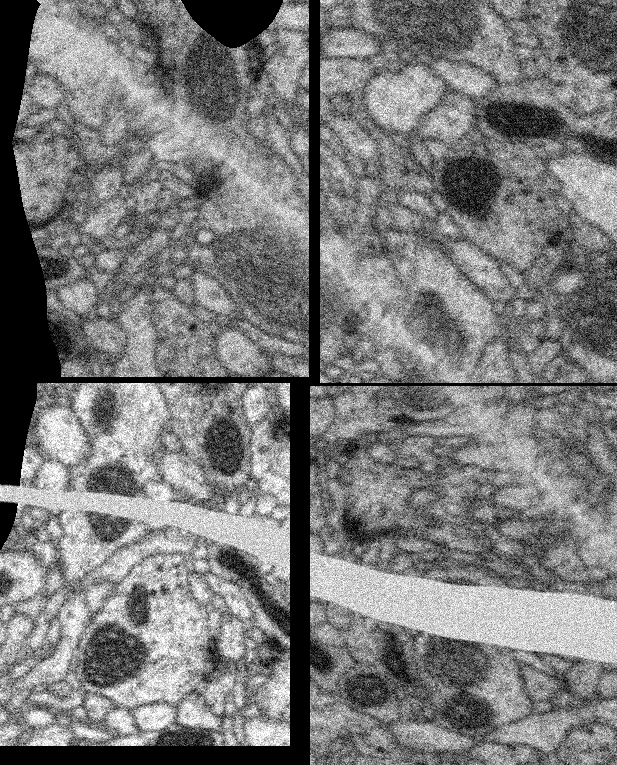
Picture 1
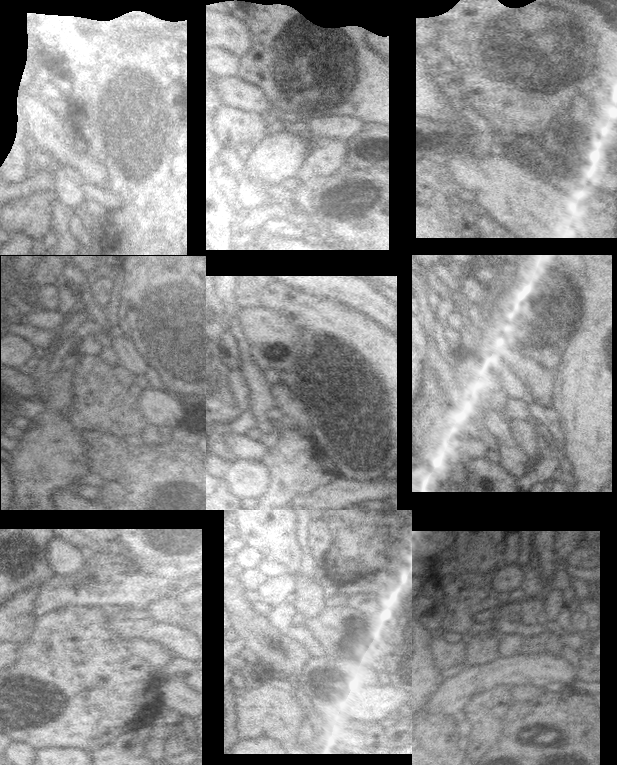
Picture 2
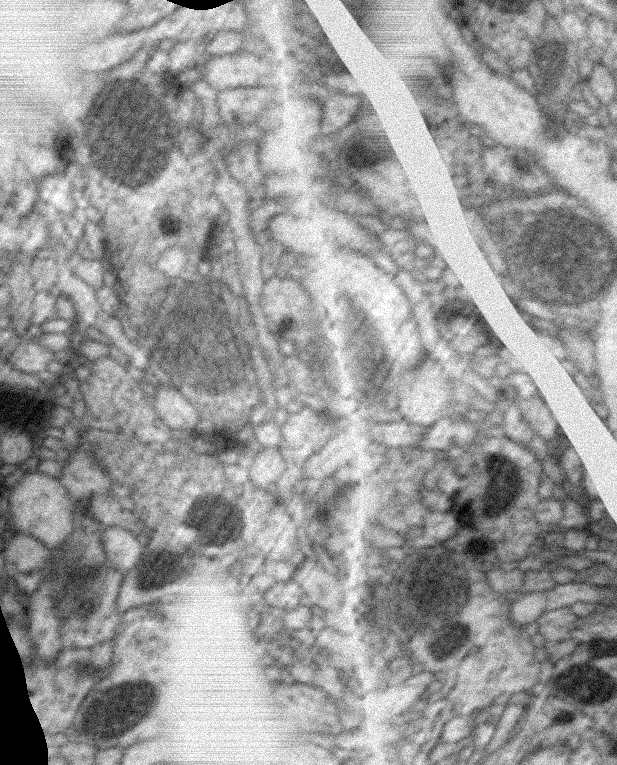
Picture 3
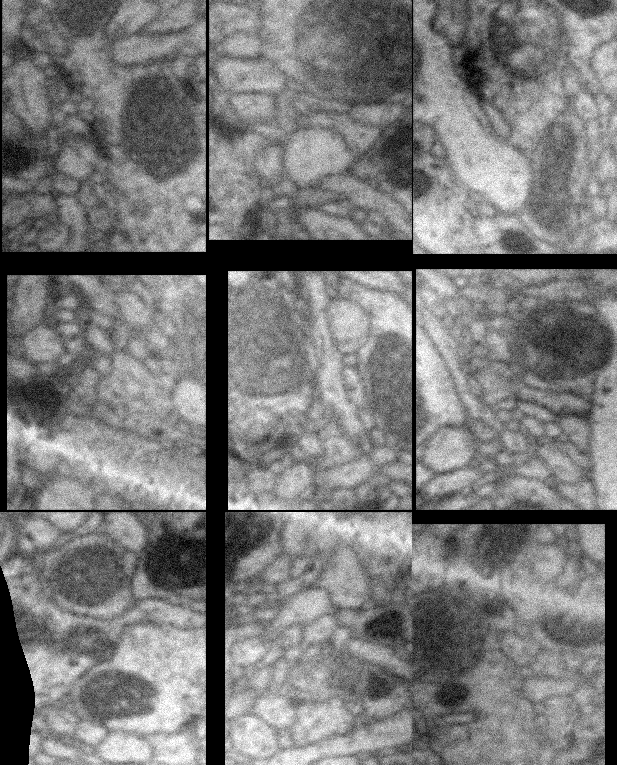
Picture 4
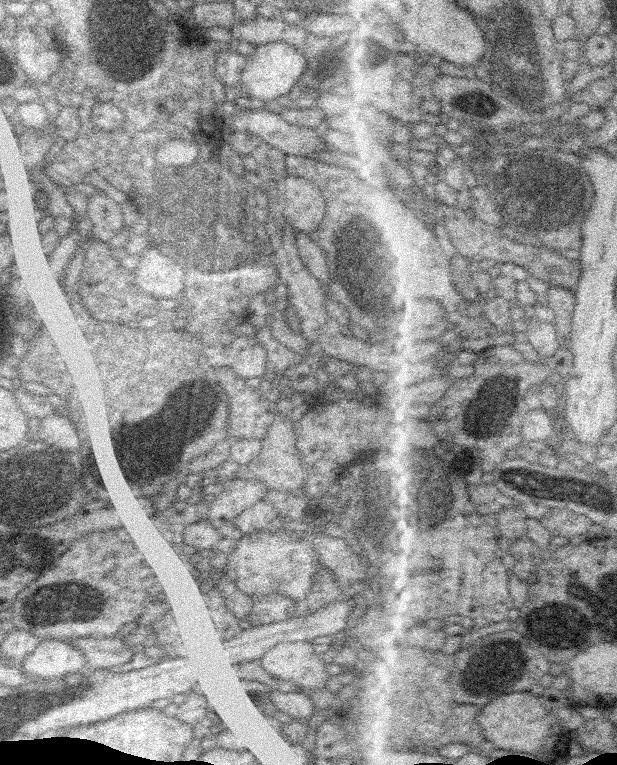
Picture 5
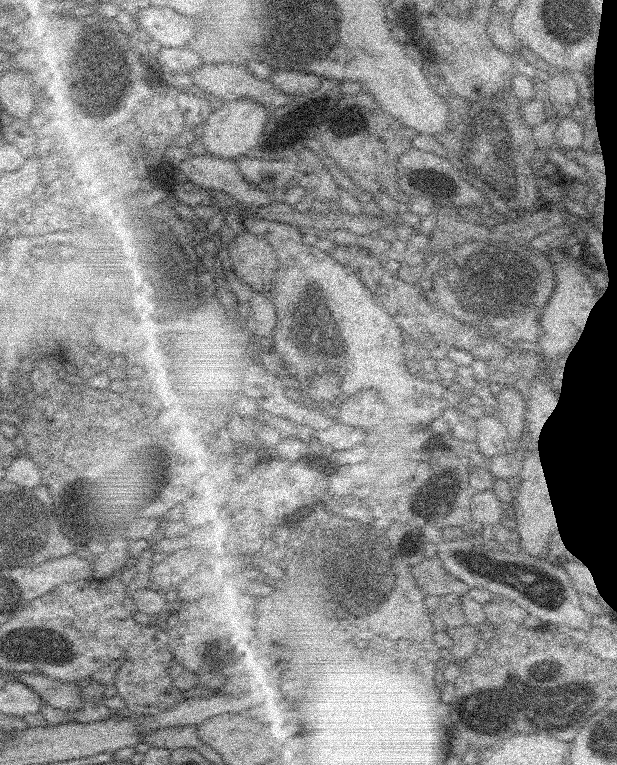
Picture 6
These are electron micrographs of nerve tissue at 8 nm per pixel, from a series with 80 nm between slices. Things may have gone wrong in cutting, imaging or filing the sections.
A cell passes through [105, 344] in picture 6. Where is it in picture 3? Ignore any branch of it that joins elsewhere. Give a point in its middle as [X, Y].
[175, 411]

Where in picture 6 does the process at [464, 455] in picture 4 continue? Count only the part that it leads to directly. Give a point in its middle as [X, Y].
[365, 410]

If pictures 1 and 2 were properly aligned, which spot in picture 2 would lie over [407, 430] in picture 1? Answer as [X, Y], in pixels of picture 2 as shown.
[350, 495]

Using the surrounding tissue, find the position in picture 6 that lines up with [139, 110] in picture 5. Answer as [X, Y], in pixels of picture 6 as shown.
[106, 154]

